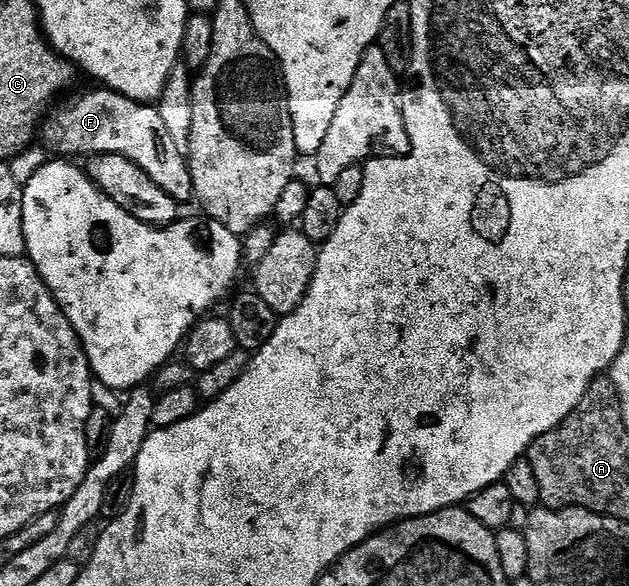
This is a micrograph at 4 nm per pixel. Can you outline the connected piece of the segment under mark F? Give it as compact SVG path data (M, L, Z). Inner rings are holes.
M96 87L93 93L84 93L81 97L66 102L57 113L49 112L42 122L38 137L45 149L49 151L57 149L60 152L57 154L68 159L80 159L76 157L82 156L81 158L83 158L85 155L98 153L121 153L126 159L130 159L138 167L142 167L142 171L146 171L146 175L150 175L150 179L154 179L154 183L158 183L158 187L162 187L162 191L166 191L166 195L173 197L177 203L193 200L194 179L190 175L187 156L182 151L178 151L173 137L167 133L166 127L162 123L159 108L153 107L151 104L126 99L112 89Z

